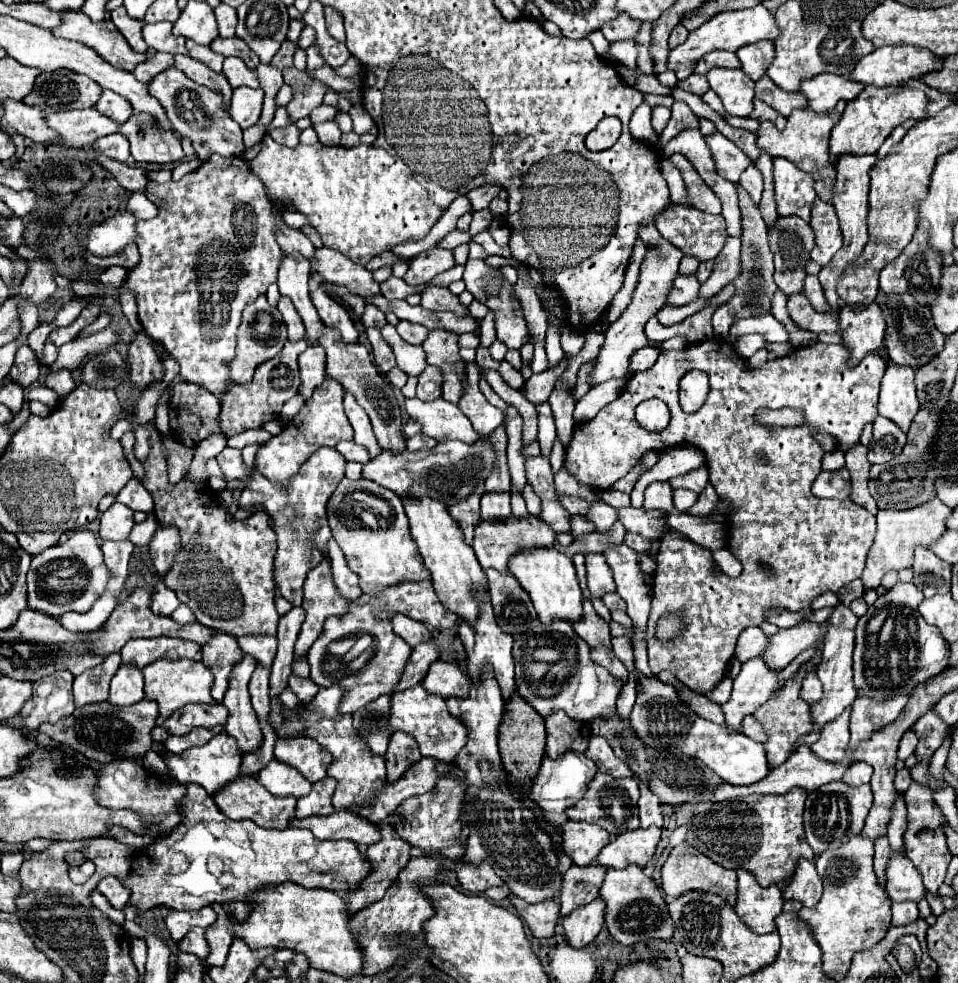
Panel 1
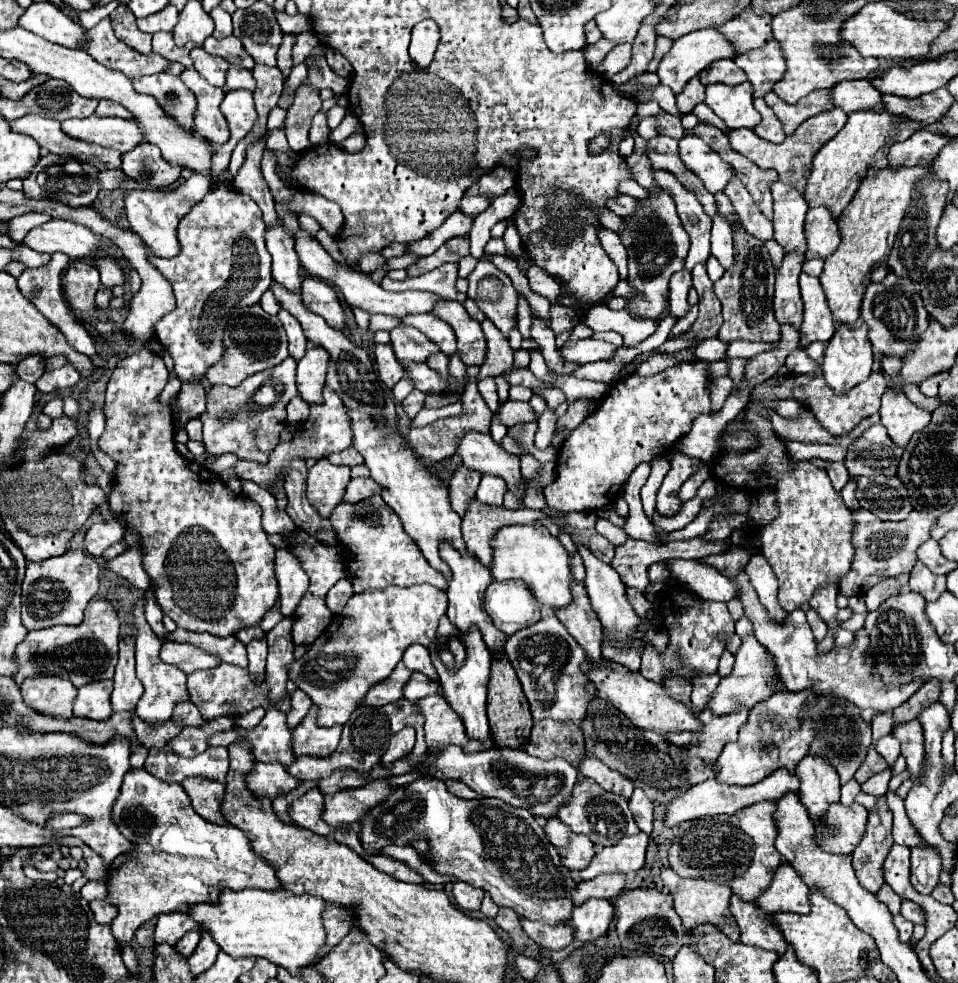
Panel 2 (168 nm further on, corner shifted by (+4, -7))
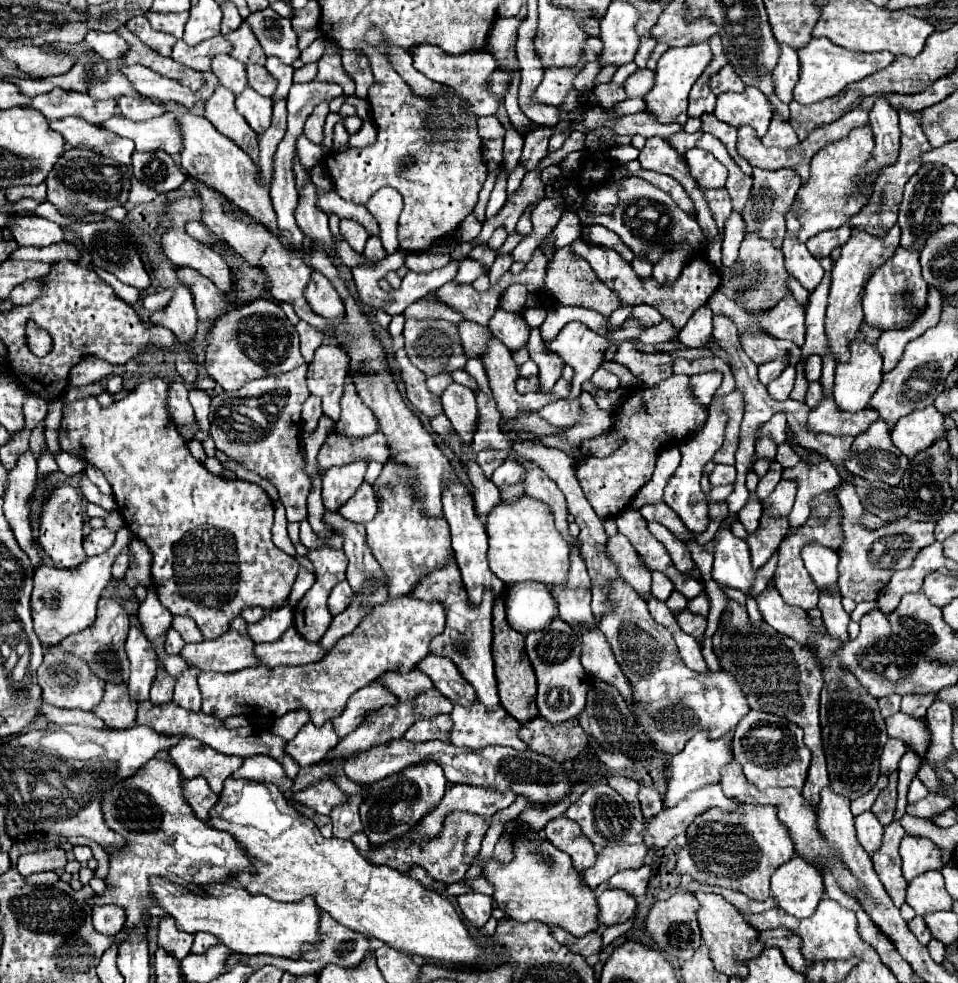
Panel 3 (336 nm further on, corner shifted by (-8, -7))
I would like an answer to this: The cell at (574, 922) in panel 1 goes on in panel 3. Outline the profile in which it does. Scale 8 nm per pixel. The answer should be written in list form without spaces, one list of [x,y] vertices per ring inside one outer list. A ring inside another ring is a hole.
[[[606,888],[598,896],[600,904],[600,922],[604,926],[614,926],[620,922],[626,922],[634,916],[634,910],[638,906],[636,898],[632,894],[626,894],[624,890]]]

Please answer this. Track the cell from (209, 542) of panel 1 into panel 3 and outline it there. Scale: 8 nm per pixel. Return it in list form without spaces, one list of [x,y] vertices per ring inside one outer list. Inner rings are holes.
[[[142,376],[142,380],[136,384],[136,388],[132,392],[128,392],[128,396],[124,396],[120,402],[114,402],[110,406],[100,406],[96,402],[94,396],[90,398],[82,398],[78,402],[70,402],[70,404],[64,404],[64,410],[62,410],[62,428],[60,428],[60,448],[70,452],[70,454],[76,454],[78,458],[90,462],[92,466],[96,466],[98,470],[102,470],[102,474],[106,476],[106,480],[110,482],[112,490],[114,490],[114,498],[118,502],[118,512],[124,516],[124,522],[126,526],[130,528],[130,532],[144,540],[148,544],[148,548],[152,550],[152,582],[154,582],[154,590],[160,598],[160,602],[174,614],[182,614],[182,616],[190,616],[196,620],[198,628],[202,630],[204,638],[206,640],[212,640],[212,638],[218,638],[220,634],[224,634],[230,626],[228,622],[234,618],[234,616],[240,616],[242,608],[246,606],[260,606],[260,608],[278,608],[282,606],[286,600],[288,600],[288,594],[290,594],[290,588],[298,576],[298,570],[300,570],[300,564],[296,558],[284,554],[282,550],[278,550],[272,542],[272,534],[270,534],[270,528],[272,528],[272,520],[274,520],[274,506],[272,506],[272,500],[268,498],[268,494],[258,486],[258,484],[252,484],[252,482],[244,482],[244,480],[226,480],[222,476],[214,476],[210,474],[188,450],[188,444],[186,440],[178,434],[176,430],[176,424],[172,422],[170,414],[168,414],[168,384],[158,378],[158,376]]]

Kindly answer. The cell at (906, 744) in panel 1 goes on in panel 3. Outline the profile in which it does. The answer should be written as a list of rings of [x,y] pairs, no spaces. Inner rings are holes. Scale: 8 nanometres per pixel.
[[[888,738],[886,746],[882,750],[882,756],[880,756],[880,774],[890,776],[898,768],[898,762],[904,752],[906,752],[904,742],[900,742],[898,738]]]

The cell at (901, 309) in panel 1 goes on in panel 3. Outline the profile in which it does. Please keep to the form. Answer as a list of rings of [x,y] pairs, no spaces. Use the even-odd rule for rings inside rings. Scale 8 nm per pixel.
[[[898,246],[896,254],[888,262],[884,262],[884,266],[874,270],[870,280],[866,282],[866,290],[862,298],[864,320],[868,324],[892,330],[894,326],[900,324],[912,324],[918,318],[918,308],[926,304],[926,296],[928,296],[928,284],[920,274],[918,256],[920,256],[918,250]]]

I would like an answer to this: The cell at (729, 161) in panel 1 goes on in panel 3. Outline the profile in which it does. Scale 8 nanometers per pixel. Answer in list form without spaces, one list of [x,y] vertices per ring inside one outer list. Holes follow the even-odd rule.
[[[692,148],[684,156],[686,156],[692,178],[702,188],[722,188],[724,186],[724,182],[728,178],[728,170],[710,152]]]

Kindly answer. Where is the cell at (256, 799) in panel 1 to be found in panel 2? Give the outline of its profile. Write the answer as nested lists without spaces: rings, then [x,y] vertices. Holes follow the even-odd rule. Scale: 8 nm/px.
[[[186,780],[182,782],[186,794],[192,800],[194,810],[212,824],[228,824],[222,814],[222,798],[226,784],[212,780]]]

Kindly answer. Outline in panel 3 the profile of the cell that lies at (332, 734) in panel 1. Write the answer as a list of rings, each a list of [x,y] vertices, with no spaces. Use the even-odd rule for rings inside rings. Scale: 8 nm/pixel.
[[[312,722],[304,724],[294,740],[286,742],[284,750],[300,766],[312,766],[324,760],[324,756],[340,742],[338,734],[332,728],[332,722],[324,722],[316,728]]]

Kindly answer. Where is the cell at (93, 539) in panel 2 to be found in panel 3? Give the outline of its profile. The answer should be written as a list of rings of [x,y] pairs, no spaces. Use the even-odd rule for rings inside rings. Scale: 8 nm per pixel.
[[[98,528],[98,530],[90,530],[88,536],[84,536],[84,550],[86,550],[86,556],[96,556],[96,554],[102,554],[106,552],[112,542],[114,542],[114,536],[110,530],[106,528]]]

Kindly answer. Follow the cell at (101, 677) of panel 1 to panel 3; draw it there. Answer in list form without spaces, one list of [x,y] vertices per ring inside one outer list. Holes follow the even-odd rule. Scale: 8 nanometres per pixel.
[[[106,684],[106,692],[102,702],[92,710],[104,724],[112,730],[126,730],[132,728],[136,722],[136,700],[130,698],[128,686],[122,684]]]

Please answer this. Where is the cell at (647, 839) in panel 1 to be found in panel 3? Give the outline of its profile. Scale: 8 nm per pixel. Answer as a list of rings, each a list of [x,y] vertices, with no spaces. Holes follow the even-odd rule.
[[[632,844],[632,846],[606,846],[598,858],[596,864],[582,872],[582,882],[590,890],[598,888],[600,884],[608,882],[616,872],[640,868],[644,864],[644,856],[648,852],[648,846],[644,844]]]

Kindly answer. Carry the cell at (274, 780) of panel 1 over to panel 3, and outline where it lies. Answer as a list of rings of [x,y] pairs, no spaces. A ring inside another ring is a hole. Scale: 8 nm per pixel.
[[[250,756],[244,758],[242,766],[232,774],[232,778],[244,778],[244,780],[254,780],[254,782],[264,782],[264,784],[274,784],[282,792],[290,792],[292,780],[284,778],[284,768],[268,756]]]

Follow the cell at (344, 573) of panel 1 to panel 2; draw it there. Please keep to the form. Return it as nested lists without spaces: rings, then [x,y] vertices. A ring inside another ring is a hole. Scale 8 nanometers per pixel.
[[[346,578],[338,580],[338,582],[330,588],[330,592],[328,592],[328,596],[326,596],[326,604],[328,604],[328,608],[332,610],[332,614],[340,614],[342,606],[350,600],[352,594],[354,594],[354,592],[352,592],[352,584],[350,584]]]

